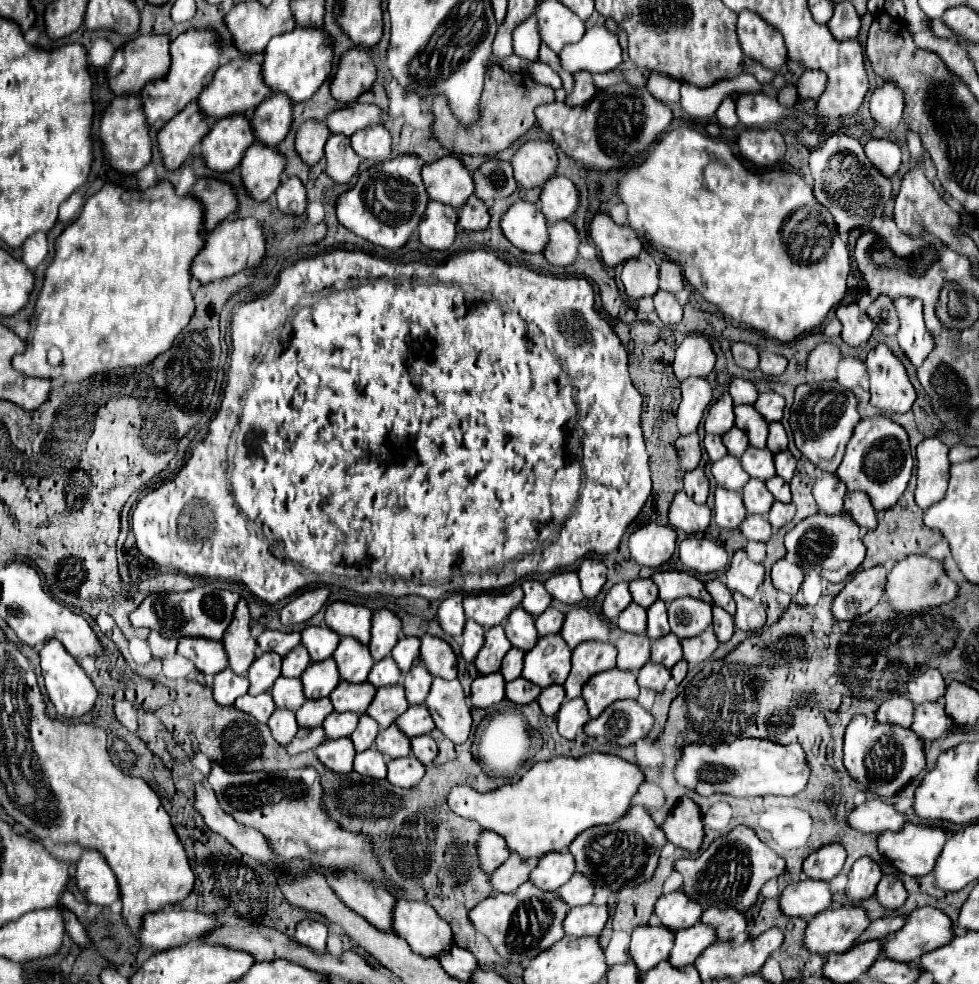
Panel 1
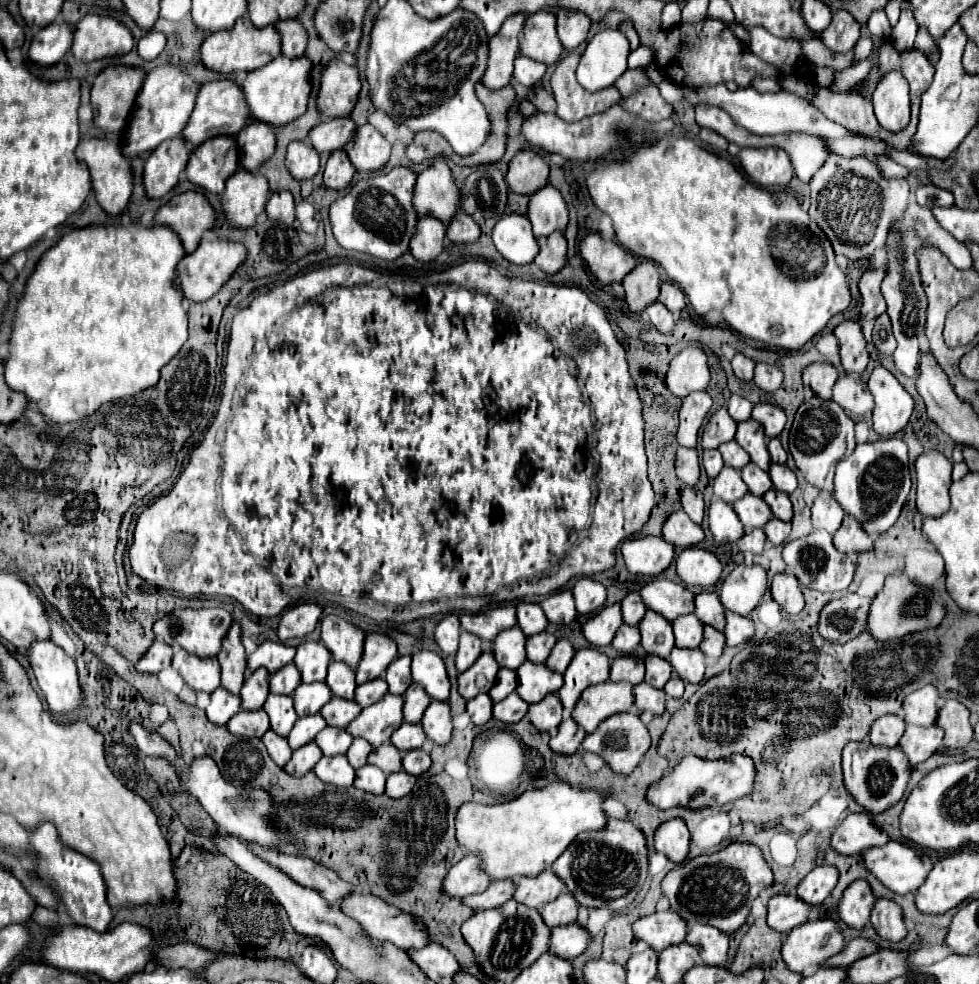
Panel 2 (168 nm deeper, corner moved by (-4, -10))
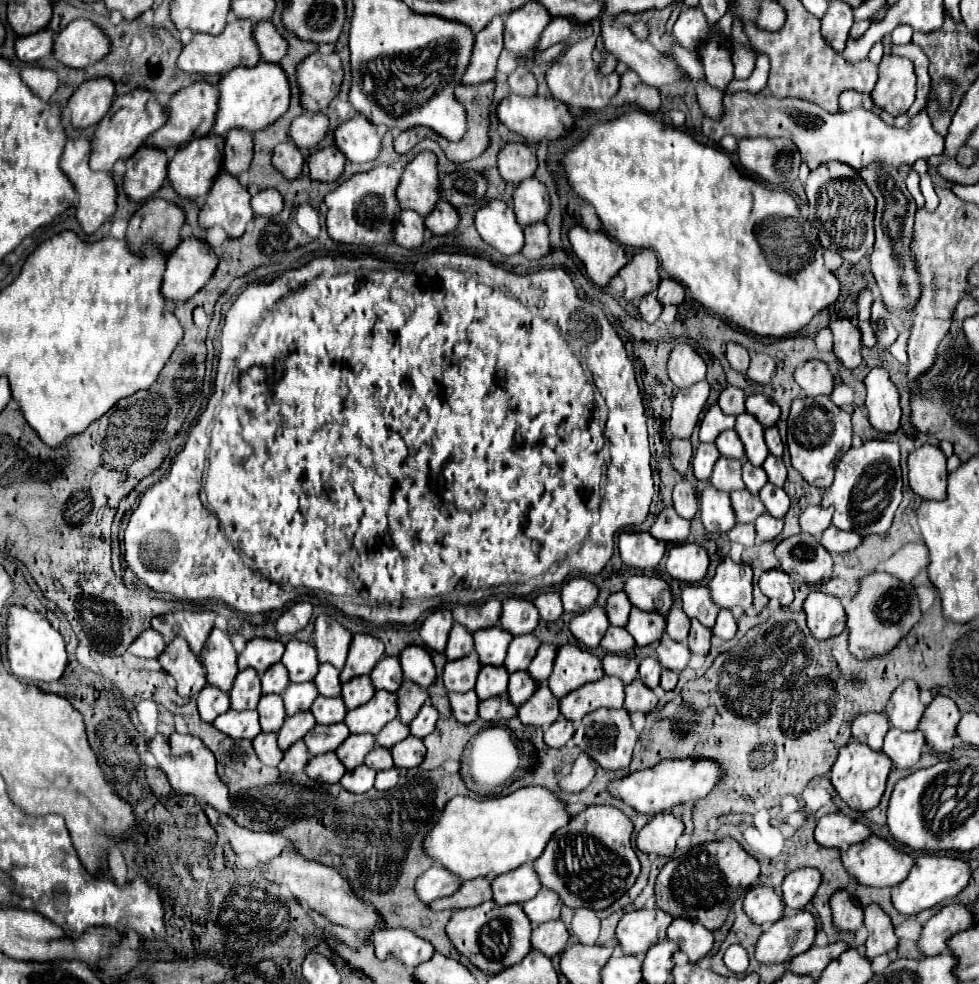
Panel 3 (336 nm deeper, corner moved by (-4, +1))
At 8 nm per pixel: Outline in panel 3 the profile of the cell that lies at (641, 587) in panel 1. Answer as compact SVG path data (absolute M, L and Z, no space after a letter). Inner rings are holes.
M623 591L613 593L607 599L607 615L609 615L611 625L627 625L627 617L629 617L631 607L633 605L631 605L627 593L623 593Z

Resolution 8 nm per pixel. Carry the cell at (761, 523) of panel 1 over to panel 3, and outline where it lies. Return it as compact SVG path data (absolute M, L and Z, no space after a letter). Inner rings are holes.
M737 523L731 531L729 531L729 539L735 543L741 543L745 547L753 547L755 545L755 523Z

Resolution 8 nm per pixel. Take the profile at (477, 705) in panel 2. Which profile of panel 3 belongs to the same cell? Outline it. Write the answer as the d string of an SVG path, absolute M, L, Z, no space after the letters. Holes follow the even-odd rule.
M469 691L469 693L449 693L449 701L451 701L451 709L453 709L457 721L471 723L471 721L477 719L479 699L477 699L475 691Z

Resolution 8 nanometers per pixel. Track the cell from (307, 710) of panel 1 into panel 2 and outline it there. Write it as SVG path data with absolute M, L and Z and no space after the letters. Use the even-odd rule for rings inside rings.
M319 714L299 718L297 724L293 726L293 730L291 730L289 736L287 736L289 748L291 748L291 750L297 750L297 748L313 742L315 736L317 736L317 732L321 732L325 726L327 726L327 724L325 724L325 720L323 720Z

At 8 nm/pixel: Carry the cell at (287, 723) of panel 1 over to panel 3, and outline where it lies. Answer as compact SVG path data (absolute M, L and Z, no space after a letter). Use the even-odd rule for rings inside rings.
M259 733L253 739L253 747L255 747L257 757L265 765L269 765L269 767L277 767L279 765L281 757L283 757L283 751L277 745L277 733Z

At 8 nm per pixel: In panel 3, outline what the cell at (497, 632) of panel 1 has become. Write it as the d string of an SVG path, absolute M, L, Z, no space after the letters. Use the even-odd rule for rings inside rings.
M469 653L463 659L457 661L447 661L445 671L443 671L443 683L447 691L457 691L457 693L467 693L475 689L477 683L477 673L481 671L481 663L477 653Z

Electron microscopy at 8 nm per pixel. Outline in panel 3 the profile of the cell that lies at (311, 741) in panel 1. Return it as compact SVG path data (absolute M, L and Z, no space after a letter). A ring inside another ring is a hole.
M301 739L301 741L297 741L295 745L291 745L291 747L285 751L283 761L279 763L279 771L281 771L281 773L289 773L289 775L299 773L299 771L305 769L307 761L309 761L309 751L307 751L305 741Z

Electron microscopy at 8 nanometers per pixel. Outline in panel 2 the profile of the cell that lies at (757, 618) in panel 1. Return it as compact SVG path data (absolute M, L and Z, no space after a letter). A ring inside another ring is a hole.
M725 612L725 646L745 644L753 636L753 622L749 618L737 616L735 612Z

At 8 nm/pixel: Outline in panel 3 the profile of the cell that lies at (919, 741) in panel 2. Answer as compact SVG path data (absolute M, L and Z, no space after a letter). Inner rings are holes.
M889 729L883 751L891 757L893 767L907 769L919 761L923 753L923 745L925 745L925 733L919 729L909 733L901 729Z

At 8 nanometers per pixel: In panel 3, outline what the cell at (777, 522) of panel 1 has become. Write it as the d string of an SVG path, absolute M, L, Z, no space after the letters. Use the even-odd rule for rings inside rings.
M763 513L755 521L755 529L763 541L773 541L779 537L779 533L783 529L783 519L775 519L775 517L769 517L769 513Z

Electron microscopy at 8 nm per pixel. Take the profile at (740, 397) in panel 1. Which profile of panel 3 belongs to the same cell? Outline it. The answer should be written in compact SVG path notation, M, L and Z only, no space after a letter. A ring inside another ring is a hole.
M727 387L719 397L719 407L725 415L741 415L745 413L745 393L739 387Z

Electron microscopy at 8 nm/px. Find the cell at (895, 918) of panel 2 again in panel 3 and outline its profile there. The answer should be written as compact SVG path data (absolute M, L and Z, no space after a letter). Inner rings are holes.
M867 905L865 907L865 927L869 931L867 937L867 957L873 959L877 955L889 953L897 947L897 935L895 927L891 923L891 917L879 907L879 905Z

